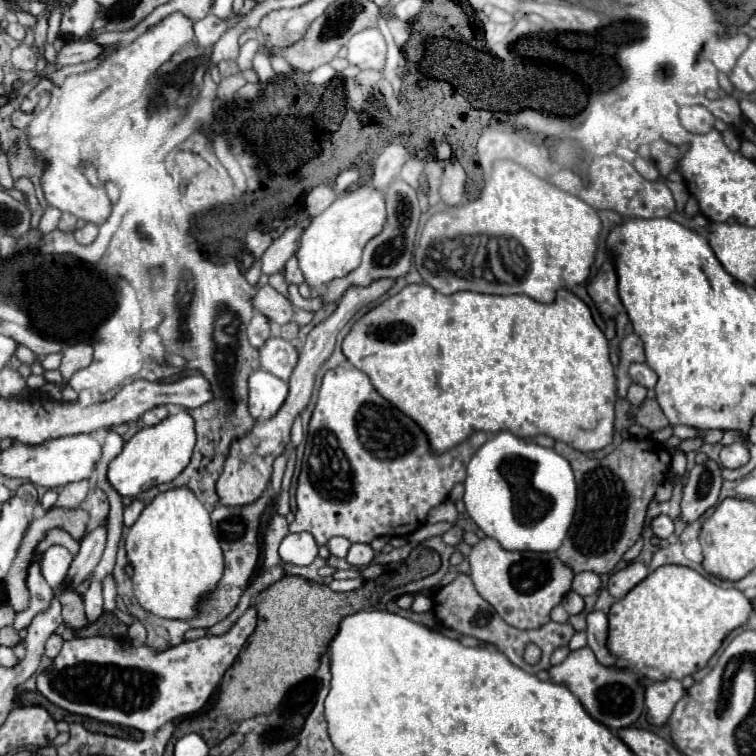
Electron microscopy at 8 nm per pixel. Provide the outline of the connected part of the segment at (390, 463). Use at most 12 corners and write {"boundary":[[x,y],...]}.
{"boundary":[[352,365],[326,371],[292,533],[408,537],[488,439],[434,453]]}

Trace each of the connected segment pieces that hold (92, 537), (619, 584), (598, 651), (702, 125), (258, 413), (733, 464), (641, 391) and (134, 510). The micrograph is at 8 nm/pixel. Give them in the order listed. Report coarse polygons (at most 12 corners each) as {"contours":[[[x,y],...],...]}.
{"contours":[[[106,525],[86,533],[66,583],[76,589],[92,573],[106,545]],[[630,563],[610,577],[608,593],[622,599],[646,575],[648,567]],[[588,615],[588,647],[602,665],[616,667],[608,649],[608,617]],[[682,107],[680,121],[690,133],[708,133],[714,115],[702,107]],[[264,369],[250,375],[248,411],[274,417],[288,383]],[[744,441],[726,445],[720,461],[728,469],[738,469],[750,459]],[[632,383],[628,389],[628,401],[640,405],[646,399],[646,389]],[[134,501],[124,509],[124,525],[140,517],[144,503]]]}

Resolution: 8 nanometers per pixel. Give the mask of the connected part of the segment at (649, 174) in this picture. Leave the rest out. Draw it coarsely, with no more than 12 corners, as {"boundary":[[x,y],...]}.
{"boundary":[[636,157],[634,167],[644,179],[660,179],[656,165]]}

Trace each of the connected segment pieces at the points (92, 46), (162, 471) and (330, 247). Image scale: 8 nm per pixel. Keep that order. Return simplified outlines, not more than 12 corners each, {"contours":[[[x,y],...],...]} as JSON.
{"contours":[[[94,39],[68,41],[58,53],[58,65],[100,59],[104,47]],[[188,411],[140,429],[108,467],[122,497],[170,483],[190,463]],[[384,191],[344,193],[306,227],[306,283],[324,287],[360,265],[384,229]]]}

